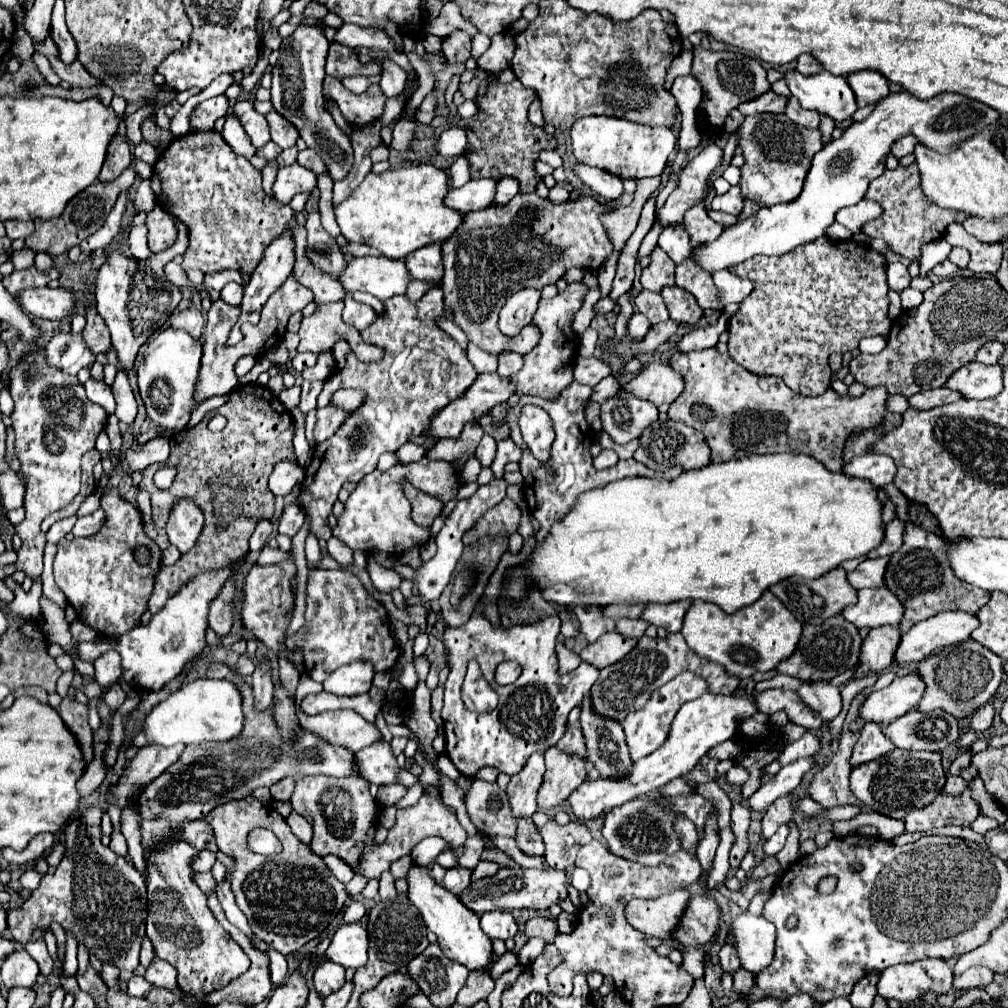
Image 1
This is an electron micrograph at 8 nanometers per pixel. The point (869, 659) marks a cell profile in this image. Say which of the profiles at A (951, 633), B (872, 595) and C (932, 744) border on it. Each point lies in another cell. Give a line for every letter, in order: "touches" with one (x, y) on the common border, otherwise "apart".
A: touches (895, 648)
B: touches (884, 625)
C: apart

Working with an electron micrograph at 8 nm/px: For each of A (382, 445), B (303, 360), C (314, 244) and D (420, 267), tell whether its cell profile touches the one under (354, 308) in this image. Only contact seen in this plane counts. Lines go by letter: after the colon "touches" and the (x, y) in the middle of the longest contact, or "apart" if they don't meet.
A: touches (370, 325)
B: apart
C: apart
D: apart

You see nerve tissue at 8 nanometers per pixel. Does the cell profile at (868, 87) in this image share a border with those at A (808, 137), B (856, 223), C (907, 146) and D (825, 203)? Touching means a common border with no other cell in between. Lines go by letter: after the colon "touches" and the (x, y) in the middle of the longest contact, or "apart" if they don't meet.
A: apart
B: apart
C: apart
D: touches (881, 98)

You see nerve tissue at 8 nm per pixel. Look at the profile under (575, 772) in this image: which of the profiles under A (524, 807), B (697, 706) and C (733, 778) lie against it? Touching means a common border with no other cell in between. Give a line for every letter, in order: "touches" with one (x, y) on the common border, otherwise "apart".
A: touches (541, 780)
B: touches (574, 789)
C: apart

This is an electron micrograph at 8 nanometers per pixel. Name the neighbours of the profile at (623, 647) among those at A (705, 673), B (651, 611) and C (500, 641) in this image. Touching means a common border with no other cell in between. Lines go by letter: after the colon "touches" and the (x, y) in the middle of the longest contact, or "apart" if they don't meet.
A: touches (619, 659)
B: apart
C: touches (590, 665)

